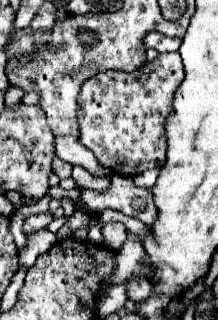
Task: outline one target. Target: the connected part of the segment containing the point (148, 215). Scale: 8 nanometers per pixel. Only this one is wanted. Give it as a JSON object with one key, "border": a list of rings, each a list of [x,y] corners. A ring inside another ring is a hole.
{"border":[[[112,175],[110,187],[102,193],[82,189],[80,191],[80,207],[88,207],[90,215],[100,215],[106,209],[120,211],[124,215],[136,217],[142,223],[150,225],[156,221],[156,207],[152,203],[152,193],[134,185],[128,177]]]}

